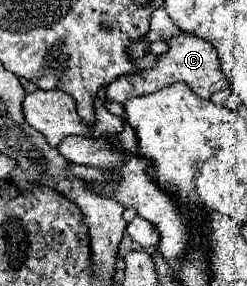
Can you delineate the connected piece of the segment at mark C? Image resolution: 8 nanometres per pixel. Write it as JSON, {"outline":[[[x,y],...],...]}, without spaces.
{"outline":[[[180,32],[178,36],[172,36],[166,42],[170,48],[168,48],[168,52],[164,52],[156,58],[156,66],[152,66],[148,70],[138,70],[138,74],[132,74],[130,78],[116,78],[108,86],[106,98],[124,104],[128,98],[152,94],[156,90],[166,88],[176,82],[188,84],[192,88],[192,92],[196,92],[202,98],[210,98],[210,94],[228,86],[228,78],[222,74],[220,62],[216,58],[216,50],[210,46],[210,42],[206,42],[204,38],[198,38],[196,34],[190,34],[190,32]]]}

